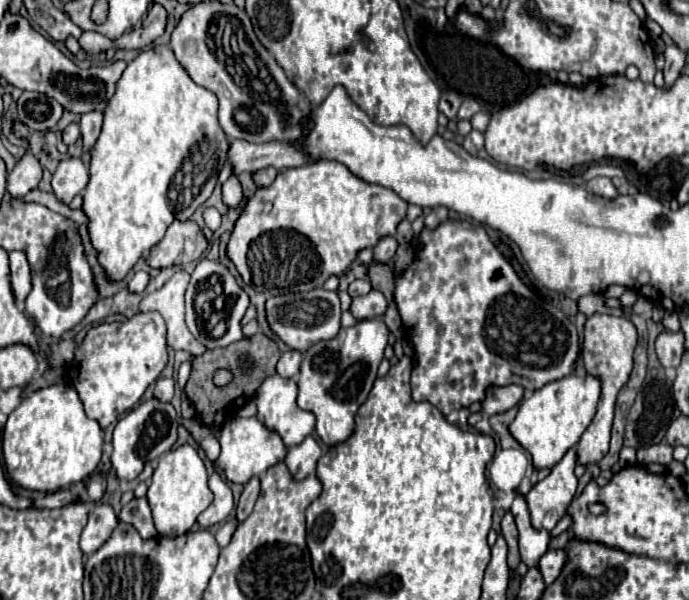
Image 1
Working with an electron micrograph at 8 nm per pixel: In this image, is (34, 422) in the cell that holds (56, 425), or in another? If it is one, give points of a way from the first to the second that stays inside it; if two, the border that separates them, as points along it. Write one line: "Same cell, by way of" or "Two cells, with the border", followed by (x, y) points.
Same cell, by way of (45, 420)

